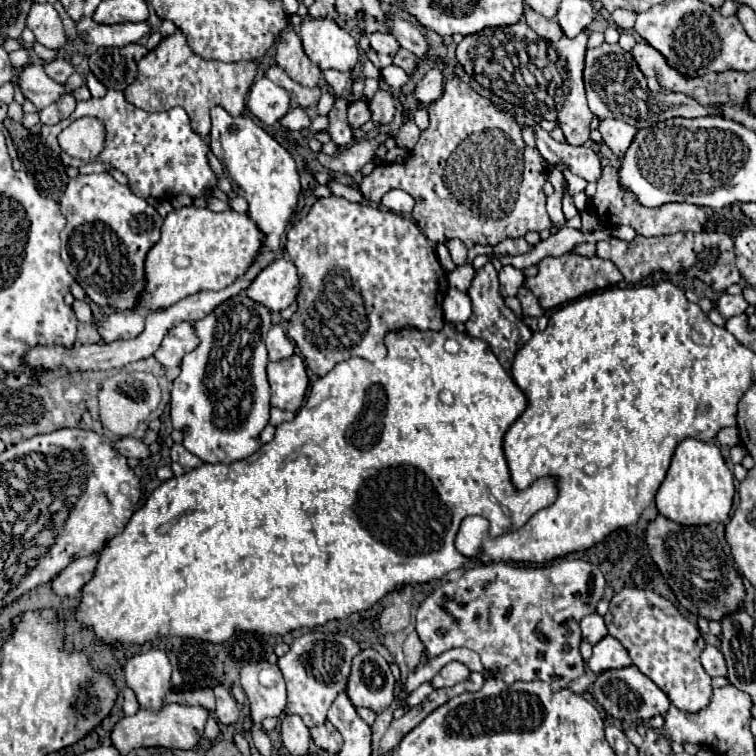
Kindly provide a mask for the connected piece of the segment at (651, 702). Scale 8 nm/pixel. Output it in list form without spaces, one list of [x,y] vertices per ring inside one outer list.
[[[634,665],[624,667],[624,669],[616,669],[616,671],[604,671],[594,681],[590,693],[598,701],[598,705],[602,705],[612,717],[626,721],[626,723],[636,721],[636,719],[648,721],[656,715],[664,717],[672,705],[668,695],[654,681],[650,681],[646,675],[642,675]]]

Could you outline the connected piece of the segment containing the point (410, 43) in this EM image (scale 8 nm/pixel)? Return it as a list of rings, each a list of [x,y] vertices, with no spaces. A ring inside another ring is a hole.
[[[394,15],[394,17],[390,17],[390,19],[392,19],[392,23],[394,23],[394,25],[392,25],[392,31],[394,31],[398,43],[400,43],[404,49],[408,49],[410,53],[414,53],[416,57],[426,59],[426,57],[430,55],[430,45],[428,45],[428,41],[426,41],[422,29],[418,29],[416,25],[412,25],[410,21],[406,21],[406,19],[398,17],[398,15]]]

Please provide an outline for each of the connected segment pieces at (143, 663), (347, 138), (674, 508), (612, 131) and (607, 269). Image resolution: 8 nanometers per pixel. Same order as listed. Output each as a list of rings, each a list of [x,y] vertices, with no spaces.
[[[148,649],[130,657],[124,665],[126,685],[136,693],[140,707],[158,711],[168,693],[172,665],[164,651]]]
[[[340,97],[332,111],[328,113],[328,119],[330,119],[330,135],[332,135],[332,141],[336,141],[340,147],[348,147],[354,143],[354,133],[352,133],[352,127],[348,125],[346,121],[346,109],[348,109],[348,103]]]
[[[684,439],[678,443],[666,479],[656,493],[656,507],[658,513],[680,525],[716,525],[728,519],[734,493],[734,475],[718,445],[698,439]]]
[[[604,119],[600,123],[598,131],[602,133],[602,141],[618,157],[628,149],[628,145],[632,143],[634,135],[638,133],[638,129],[634,129],[632,125],[628,125],[626,121],[620,121],[620,119]]]
[[[566,253],[566,255],[560,255],[560,257],[544,257],[538,263],[538,275],[528,277],[523,286],[534,293],[534,297],[540,301],[540,305],[544,309],[552,309],[552,307],[564,305],[572,299],[578,299],[586,293],[612,287],[612,285],[620,283],[622,279],[624,279],[622,273],[618,271],[618,267],[612,261],[604,261],[600,257],[588,259],[588,257],[574,255],[574,253]]]

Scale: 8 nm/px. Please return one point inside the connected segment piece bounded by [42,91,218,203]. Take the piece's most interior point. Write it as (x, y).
(159, 153)

